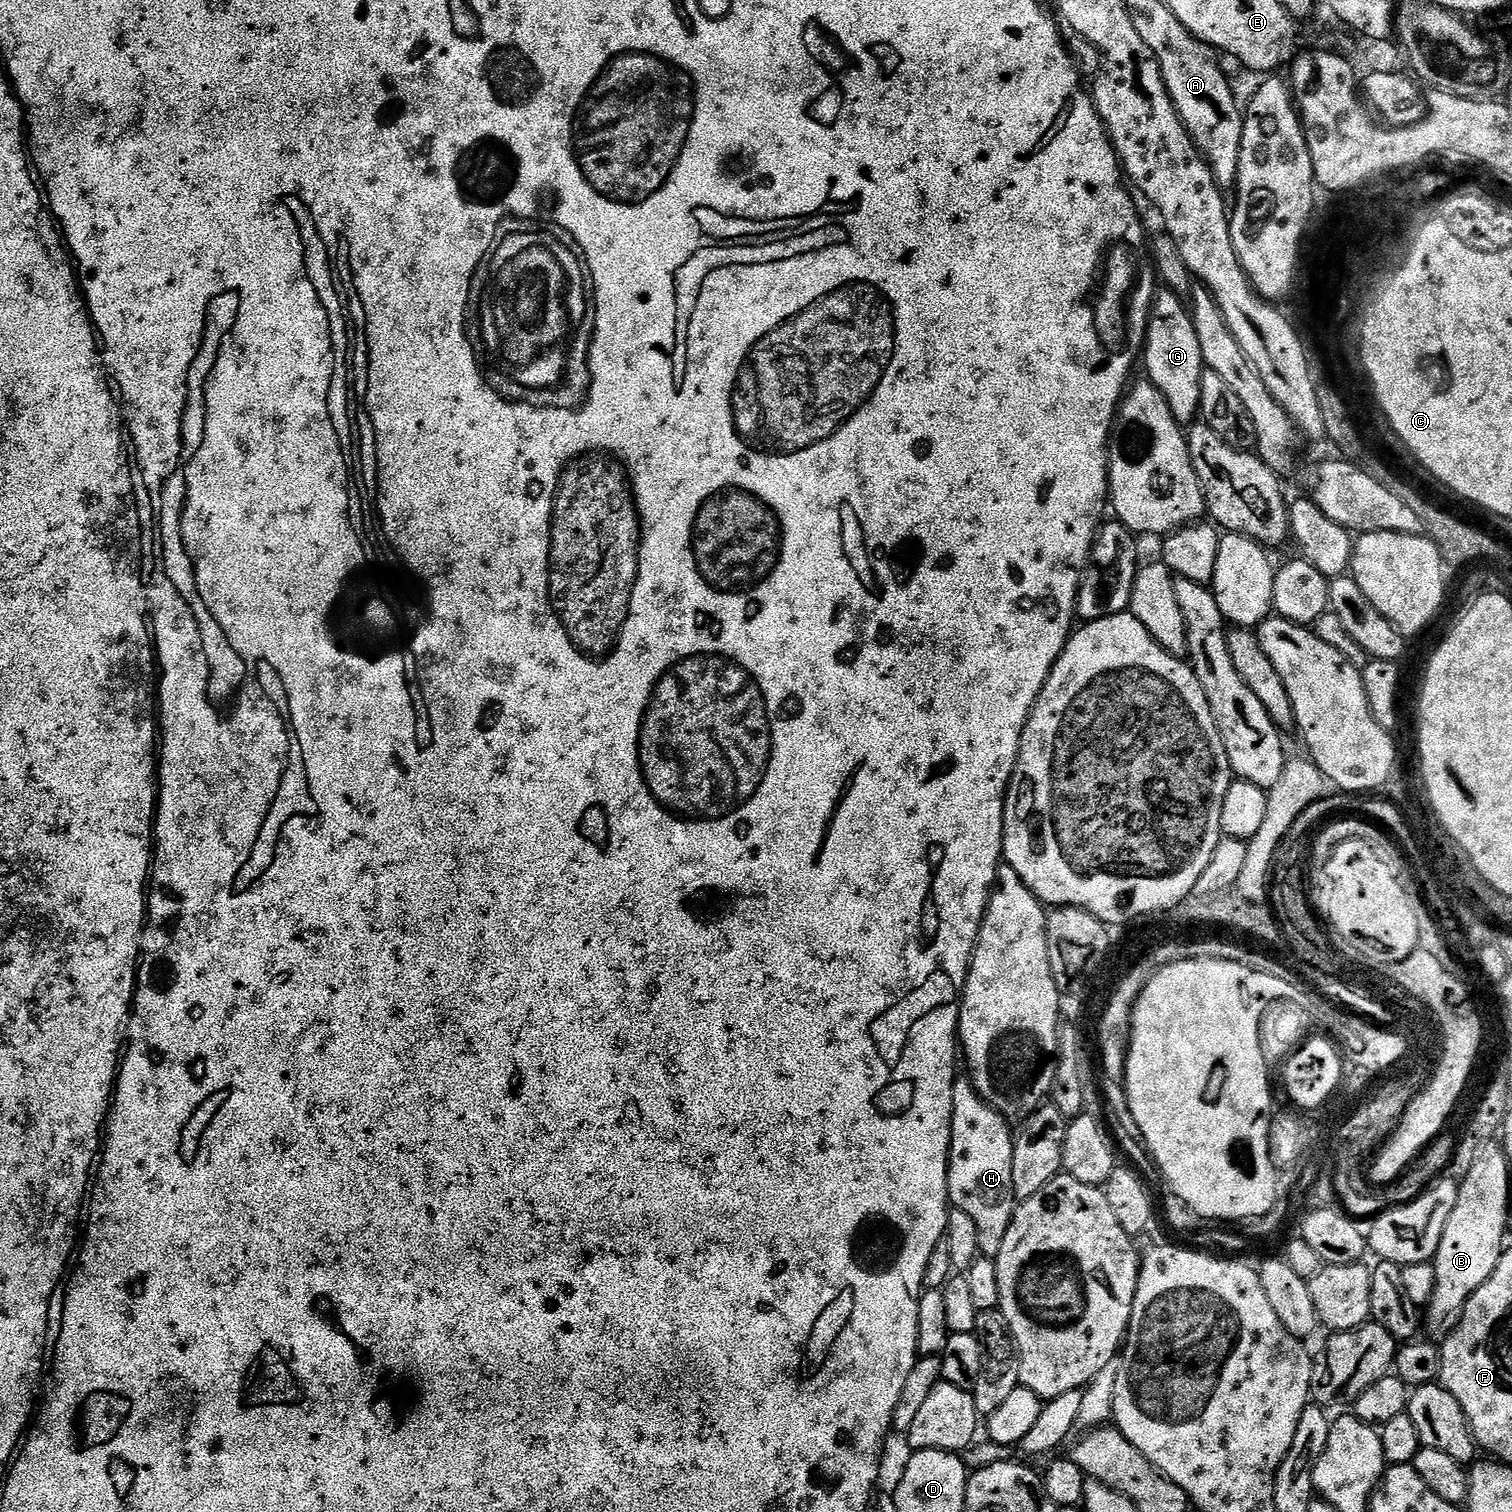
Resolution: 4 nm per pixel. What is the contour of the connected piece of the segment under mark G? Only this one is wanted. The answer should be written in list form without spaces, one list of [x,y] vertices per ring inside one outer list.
[[[1160,290],[1153,299],[1152,315],[1148,317],[1148,337],[1144,340],[1142,368],[1143,364],[1148,371],[1147,383],[1153,384],[1166,398],[1170,414],[1174,414],[1180,425],[1191,425],[1200,416],[1202,374],[1205,367],[1191,311],[1175,292]]]

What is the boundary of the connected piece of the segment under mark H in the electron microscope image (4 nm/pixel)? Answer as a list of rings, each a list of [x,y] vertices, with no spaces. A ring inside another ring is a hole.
[[[957,1079],[952,1099],[952,1141],[948,1151],[948,1198],[952,1208],[962,1210],[974,1218],[974,1226],[978,1226],[978,1246],[985,1257],[995,1258],[998,1250],[1002,1250],[1002,1238],[1006,1238],[1006,1230],[1016,1213],[1018,1197],[1014,1190],[1014,1128],[998,1110],[994,1110],[976,1092],[971,1079]]]

